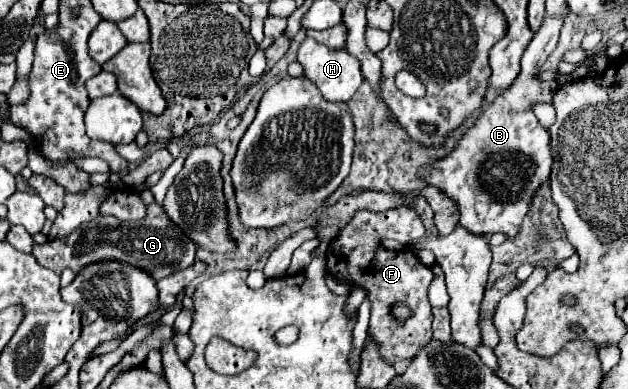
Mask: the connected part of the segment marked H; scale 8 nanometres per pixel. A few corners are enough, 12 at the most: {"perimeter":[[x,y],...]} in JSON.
{"perimeter":[[306,37],[296,59],[328,101],[350,101],[360,61]]}

